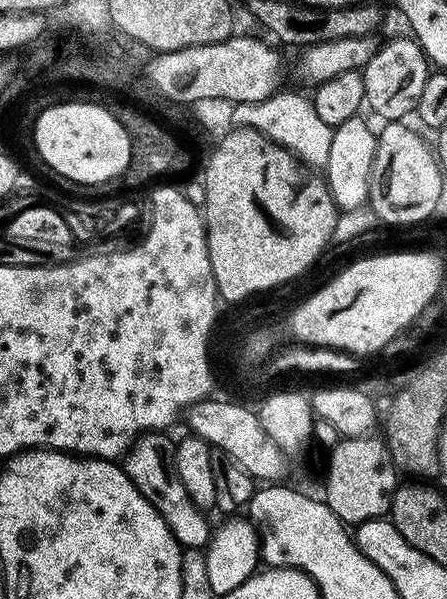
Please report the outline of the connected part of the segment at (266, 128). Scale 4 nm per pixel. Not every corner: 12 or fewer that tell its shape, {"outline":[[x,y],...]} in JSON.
{"outline":[[308,94],[236,104],[233,123],[324,164],[333,128]]}

